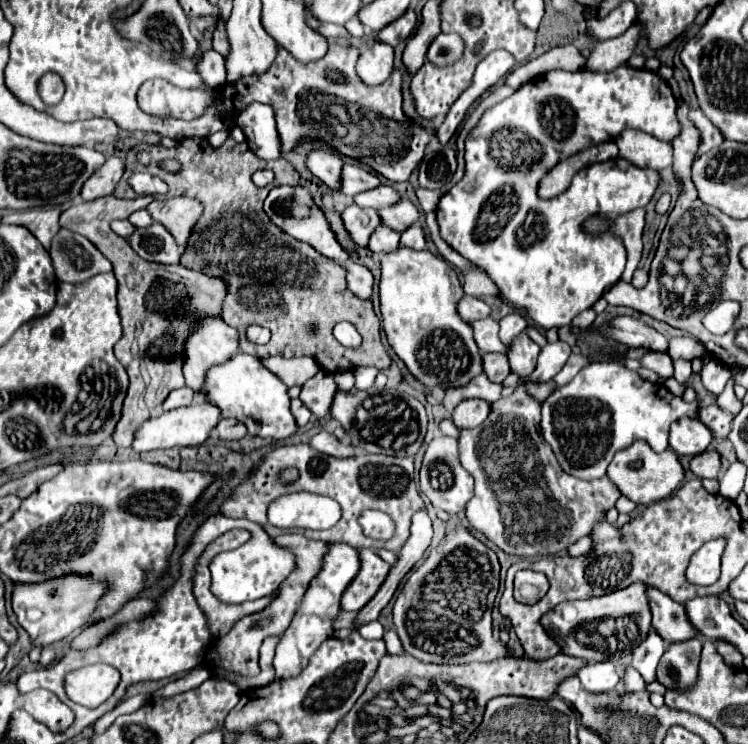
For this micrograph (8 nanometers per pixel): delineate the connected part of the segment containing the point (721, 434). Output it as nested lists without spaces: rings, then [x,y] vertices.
[[[712,404],[712,406],[704,406],[700,408],[700,420],[712,430],[712,434],[716,438],[726,438],[732,426],[732,414],[724,412],[720,406]]]

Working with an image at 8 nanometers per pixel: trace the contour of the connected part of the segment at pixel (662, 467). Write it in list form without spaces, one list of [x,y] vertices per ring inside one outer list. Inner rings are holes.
[[[638,440],[632,446],[616,452],[614,460],[608,466],[608,478],[616,484],[622,496],[630,498],[634,504],[652,504],[662,498],[668,498],[684,478],[684,468],[678,462],[678,456],[672,450],[664,450],[656,454],[646,442]]]

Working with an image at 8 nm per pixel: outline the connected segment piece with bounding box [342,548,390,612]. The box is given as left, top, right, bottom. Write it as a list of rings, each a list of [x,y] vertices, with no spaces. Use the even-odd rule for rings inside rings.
[[[358,548],[358,556],[360,572],[354,576],[352,586],[348,586],[342,594],[342,610],[346,612],[358,612],[376,594],[390,570],[390,564],[380,560],[368,548]]]

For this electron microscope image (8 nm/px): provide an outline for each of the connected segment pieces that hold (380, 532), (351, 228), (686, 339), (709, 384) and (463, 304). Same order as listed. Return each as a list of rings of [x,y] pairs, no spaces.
[[[364,510],[364,514],[360,516],[360,526],[362,526],[366,536],[380,538],[380,540],[388,540],[395,532],[393,520],[390,520],[384,512],[378,512],[378,510],[374,510],[374,512]]]
[[[350,204],[342,212],[342,222],[344,222],[348,234],[352,236],[352,240],[358,246],[366,246],[372,230],[380,224],[380,216],[378,216],[376,210],[360,208],[356,204]]]
[[[678,336],[670,340],[670,356],[672,358],[686,358],[692,361],[694,358],[701,358],[703,352],[700,351],[700,346],[696,344],[694,338],[690,336]]]
[[[704,354],[700,376],[702,376],[702,384],[706,390],[722,392],[726,382],[732,378],[732,372],[730,372],[730,368],[724,366],[724,362],[714,358],[712,354]]]
[[[462,296],[458,302],[458,314],[460,314],[460,318],[464,318],[464,322],[472,322],[472,320],[486,318],[490,314],[490,306],[486,302],[482,302],[480,298]]]

